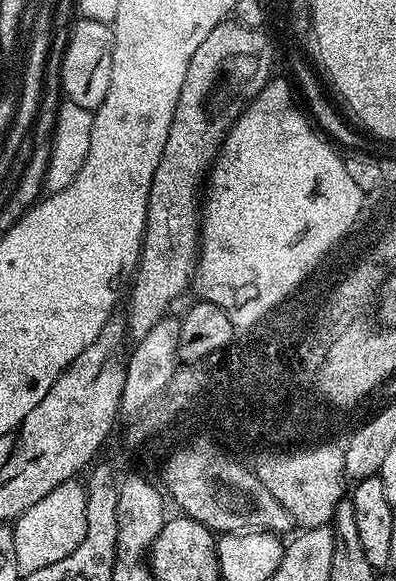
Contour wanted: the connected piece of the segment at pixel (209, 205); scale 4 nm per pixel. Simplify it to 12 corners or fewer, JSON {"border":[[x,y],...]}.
{"border":[[288,81],[207,174],[196,296],[252,330],[362,189]]}

